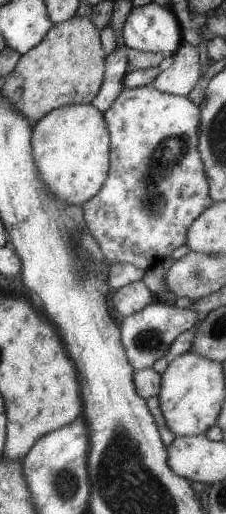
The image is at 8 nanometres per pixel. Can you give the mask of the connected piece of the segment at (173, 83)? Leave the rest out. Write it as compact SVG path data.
M182 41L169 64L153 79L150 84L161 92L187 96L200 78L200 56L196 46Z

